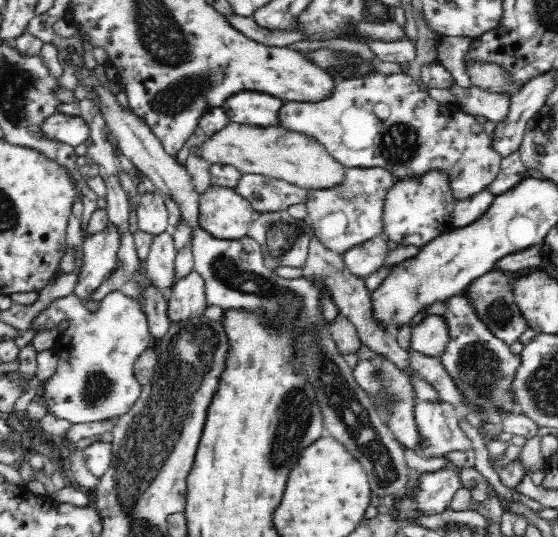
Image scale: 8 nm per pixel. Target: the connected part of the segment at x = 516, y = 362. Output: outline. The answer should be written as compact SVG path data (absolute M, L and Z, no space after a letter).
M473 282L443 301L447 309L442 319L447 326L449 340L440 360L461 394L461 405L456 406L458 418L465 417L469 427L486 435L491 426L502 426L507 415L523 415L514 387L517 370L522 364L522 353L513 353L509 344L495 337L477 314L471 296Z

